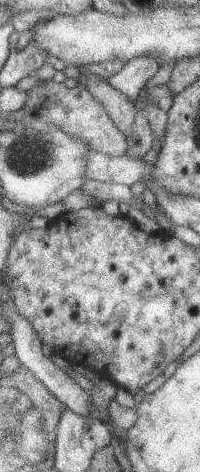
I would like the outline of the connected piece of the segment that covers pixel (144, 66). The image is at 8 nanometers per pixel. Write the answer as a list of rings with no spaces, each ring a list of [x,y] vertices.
[[[135,57],[129,59],[117,73],[104,78],[104,81],[134,103],[145,89],[146,81],[155,75],[159,67],[158,61],[152,57]]]

